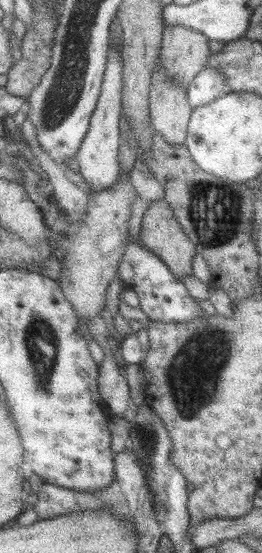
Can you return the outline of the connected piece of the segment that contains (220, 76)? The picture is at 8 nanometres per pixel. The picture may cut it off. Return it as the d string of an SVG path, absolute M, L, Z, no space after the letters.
M202 68L188 84L187 102L191 109L206 105L228 92L225 75L216 68Z

